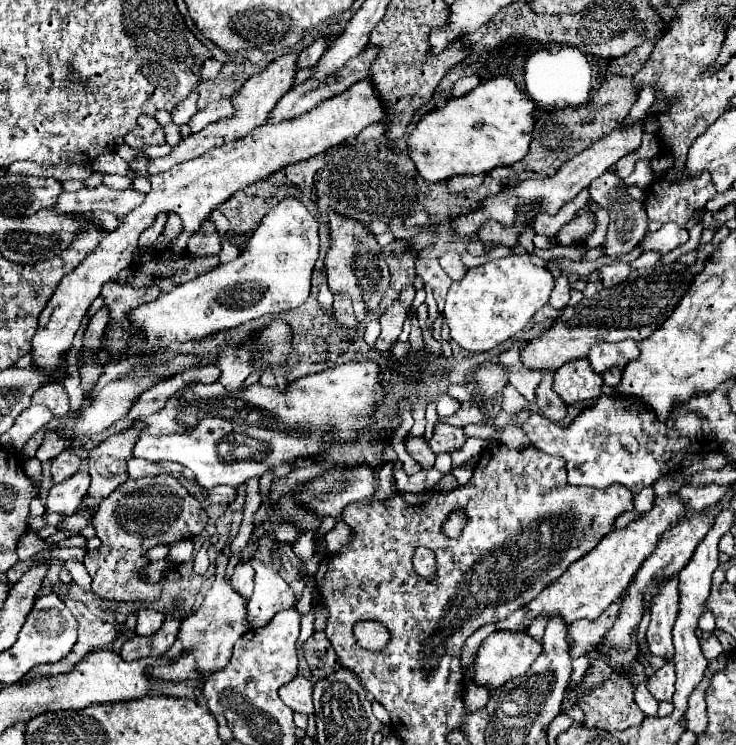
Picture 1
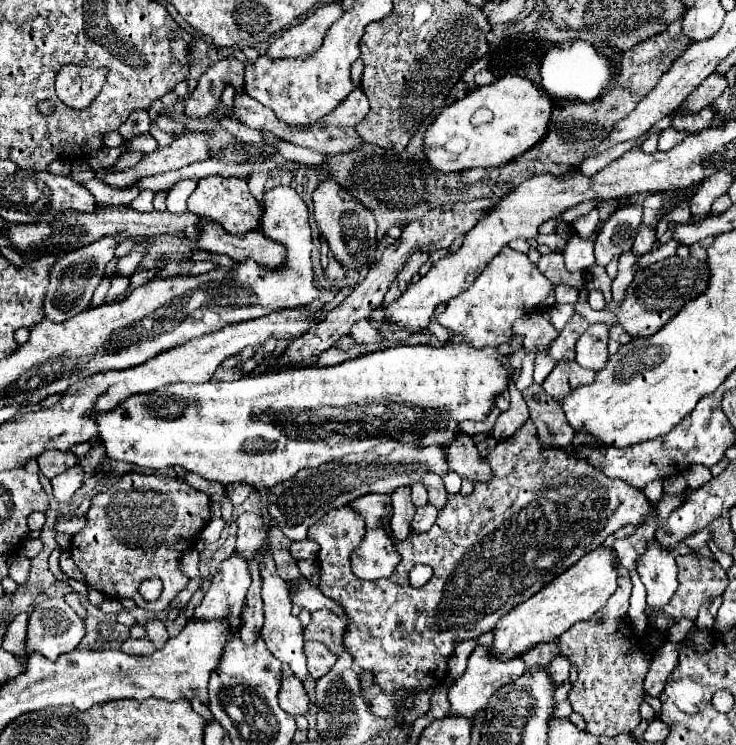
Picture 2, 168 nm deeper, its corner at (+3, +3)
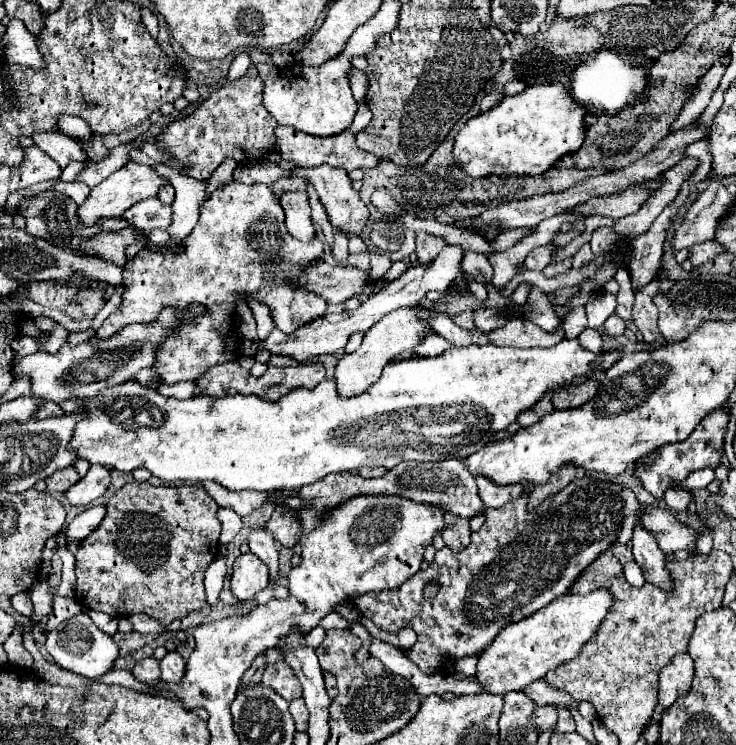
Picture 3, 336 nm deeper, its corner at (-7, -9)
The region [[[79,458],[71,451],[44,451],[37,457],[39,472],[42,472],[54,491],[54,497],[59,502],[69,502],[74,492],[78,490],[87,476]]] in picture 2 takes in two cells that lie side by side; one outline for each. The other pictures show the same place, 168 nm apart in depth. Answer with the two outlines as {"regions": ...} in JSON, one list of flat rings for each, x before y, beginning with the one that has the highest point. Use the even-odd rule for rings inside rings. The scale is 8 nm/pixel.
{"regions":[[[50,450,38,456,37,463,40,466,39,472,42,472,48,480,52,480,58,474,62,474,79,463,78,459,71,451]],[[77,463,72,468,58,474,51,480,54,497,59,502,69,502,74,492,78,490,85,481,87,474,81,464]]]}

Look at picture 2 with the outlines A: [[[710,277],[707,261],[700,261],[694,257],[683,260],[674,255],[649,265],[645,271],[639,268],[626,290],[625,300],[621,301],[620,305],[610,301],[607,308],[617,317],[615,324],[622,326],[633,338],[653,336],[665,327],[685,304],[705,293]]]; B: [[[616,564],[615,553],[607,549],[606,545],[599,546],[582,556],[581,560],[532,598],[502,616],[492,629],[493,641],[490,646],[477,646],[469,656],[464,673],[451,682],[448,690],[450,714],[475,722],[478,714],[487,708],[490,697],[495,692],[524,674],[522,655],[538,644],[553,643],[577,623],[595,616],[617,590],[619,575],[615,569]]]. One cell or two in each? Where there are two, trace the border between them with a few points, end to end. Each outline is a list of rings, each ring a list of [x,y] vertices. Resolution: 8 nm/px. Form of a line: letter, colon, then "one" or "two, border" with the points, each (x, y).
A: one
B: two, border (489, 647), (489, 653), (499, 660), (520, 657)

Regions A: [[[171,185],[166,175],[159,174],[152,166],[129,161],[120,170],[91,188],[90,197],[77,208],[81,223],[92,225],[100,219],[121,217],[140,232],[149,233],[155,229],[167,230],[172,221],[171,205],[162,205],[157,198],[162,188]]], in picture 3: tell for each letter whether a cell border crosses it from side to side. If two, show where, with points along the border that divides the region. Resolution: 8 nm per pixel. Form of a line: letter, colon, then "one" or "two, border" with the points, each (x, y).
A: two, border (156, 197), (152, 196), (141, 200), (129, 207), (120, 216)

